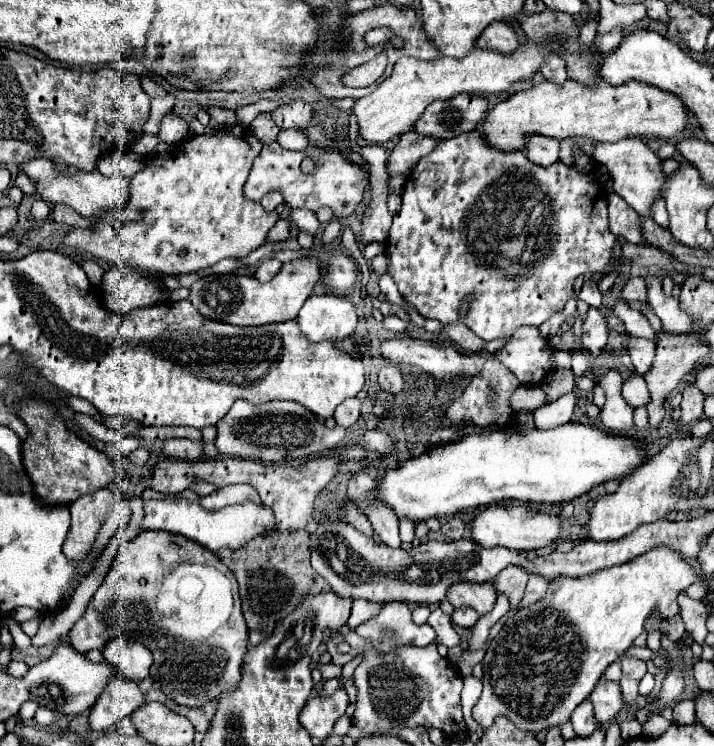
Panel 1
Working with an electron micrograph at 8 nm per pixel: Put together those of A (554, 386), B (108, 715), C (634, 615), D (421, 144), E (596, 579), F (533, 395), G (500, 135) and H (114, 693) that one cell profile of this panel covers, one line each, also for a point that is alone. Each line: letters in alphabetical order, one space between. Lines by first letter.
A
B H
C E
D
F
G

